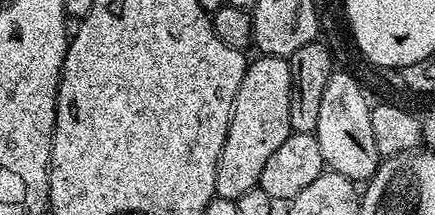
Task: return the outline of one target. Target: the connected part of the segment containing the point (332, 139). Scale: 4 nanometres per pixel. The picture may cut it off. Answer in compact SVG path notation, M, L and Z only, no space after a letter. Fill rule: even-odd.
M334 71L327 79L323 103L319 103L316 135L325 164L332 172L354 183L368 182L379 164L375 135L371 135L371 115L367 115L365 110L369 100L367 93L361 90L360 83L351 74Z

